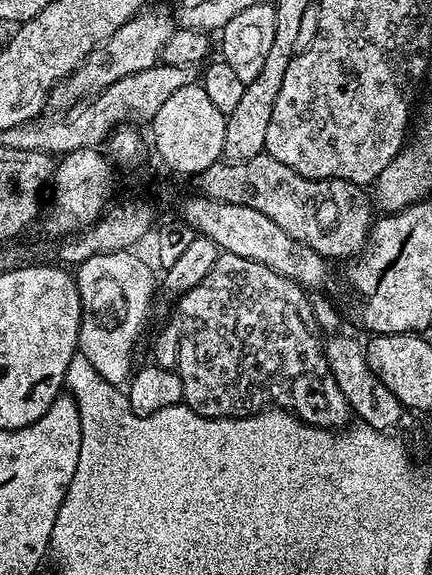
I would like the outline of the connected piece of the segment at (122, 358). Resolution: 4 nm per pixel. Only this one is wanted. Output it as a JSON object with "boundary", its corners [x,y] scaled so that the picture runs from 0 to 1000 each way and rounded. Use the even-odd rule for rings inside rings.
{"boundary":[[[262,435],[185,457],[174,482],[188,523],[178,586],[185,621],[199,623],[248,668],[287,673],[310,649],[308,605],[354,525],[354,470],[308,438]]]}

